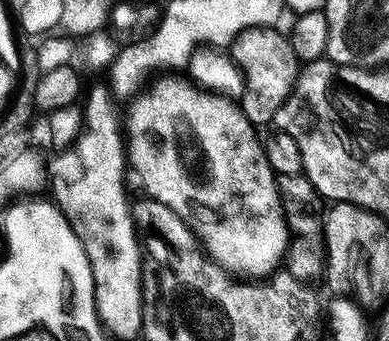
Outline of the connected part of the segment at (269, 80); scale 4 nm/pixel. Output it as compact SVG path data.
M252 26L239 32L233 39L231 57L245 81L245 91L239 97L241 111L254 128L272 123L287 96L291 96L299 73L299 63L288 37L273 26Z

